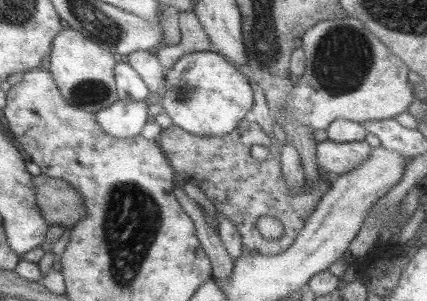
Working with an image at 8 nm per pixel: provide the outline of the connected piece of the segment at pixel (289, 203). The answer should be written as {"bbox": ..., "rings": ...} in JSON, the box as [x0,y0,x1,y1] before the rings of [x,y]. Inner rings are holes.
{"bbox":[157,118,333,256],"rings":[[[246,118],[223,137],[199,137],[193,136],[177,126],[171,125],[168,129],[163,129],[157,137],[158,146],[162,149],[169,165],[174,169],[174,181],[177,183],[191,183],[195,187],[200,187],[202,193],[213,204],[217,212],[222,213],[227,220],[234,225],[240,233],[240,242],[247,247],[251,253],[261,256],[274,256],[284,252],[295,239],[299,230],[306,223],[309,214],[316,208],[319,198],[327,191],[333,174],[323,171],[322,175],[314,184],[303,184],[296,192],[292,192],[284,180],[280,168],[279,144],[275,139],[267,137],[257,123],[250,118]],[[252,145],[264,145],[269,149],[267,158],[263,161],[255,160],[249,154]],[[269,216],[278,219],[283,225],[283,233],[275,239],[265,239],[257,229],[256,221],[259,217]]]}

